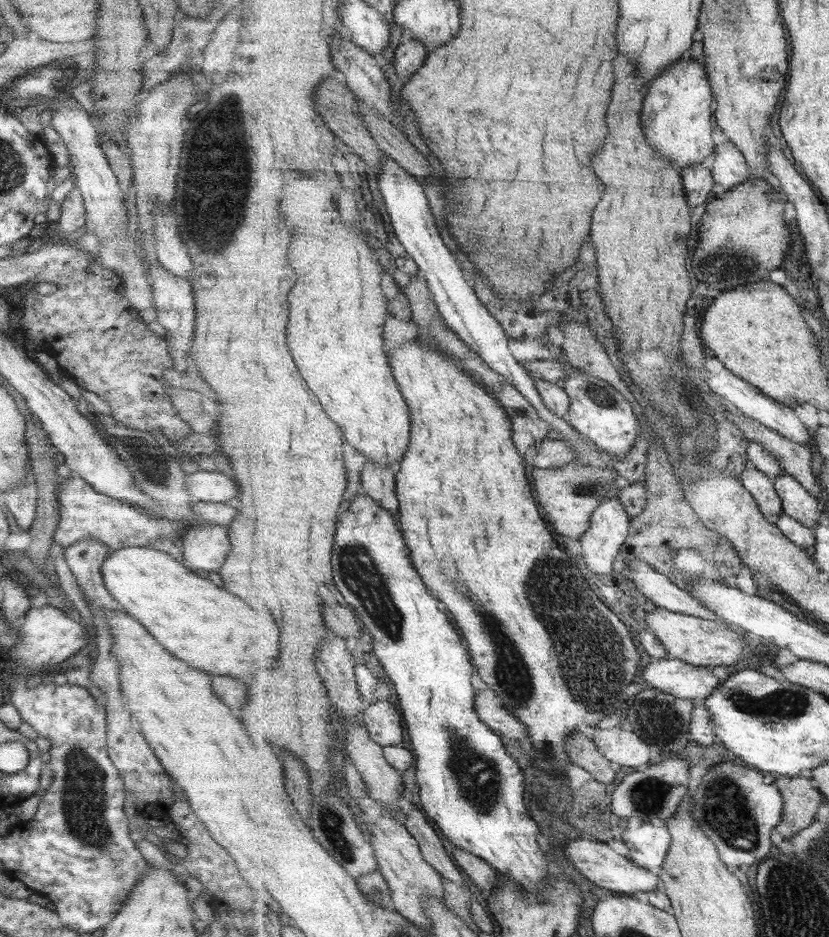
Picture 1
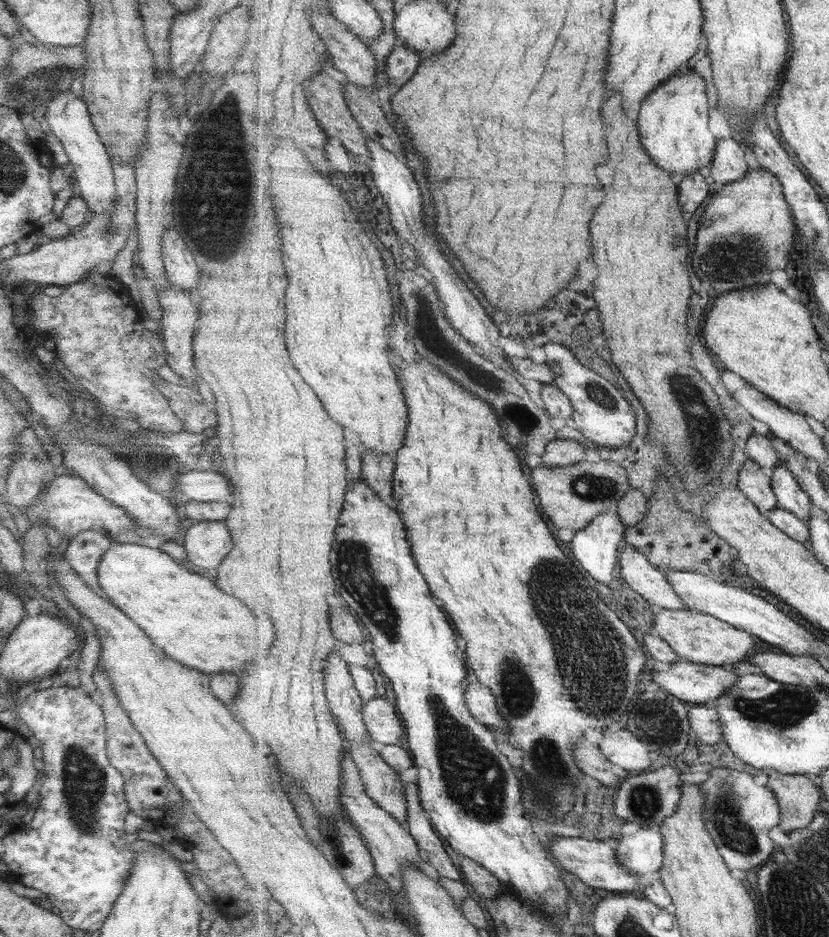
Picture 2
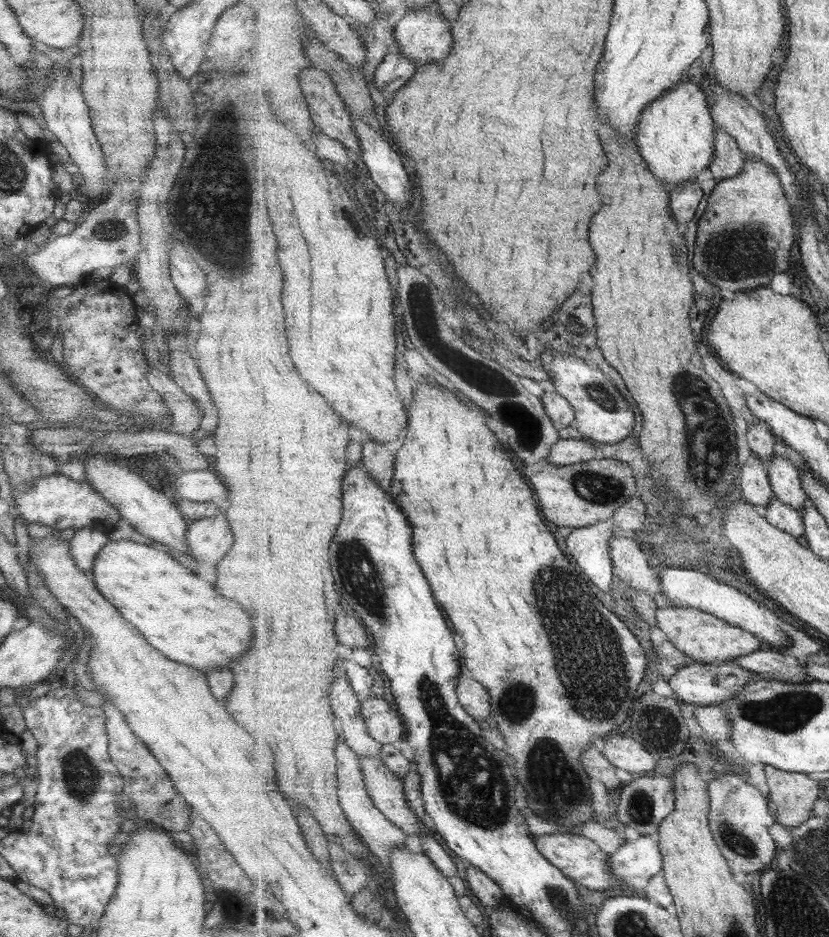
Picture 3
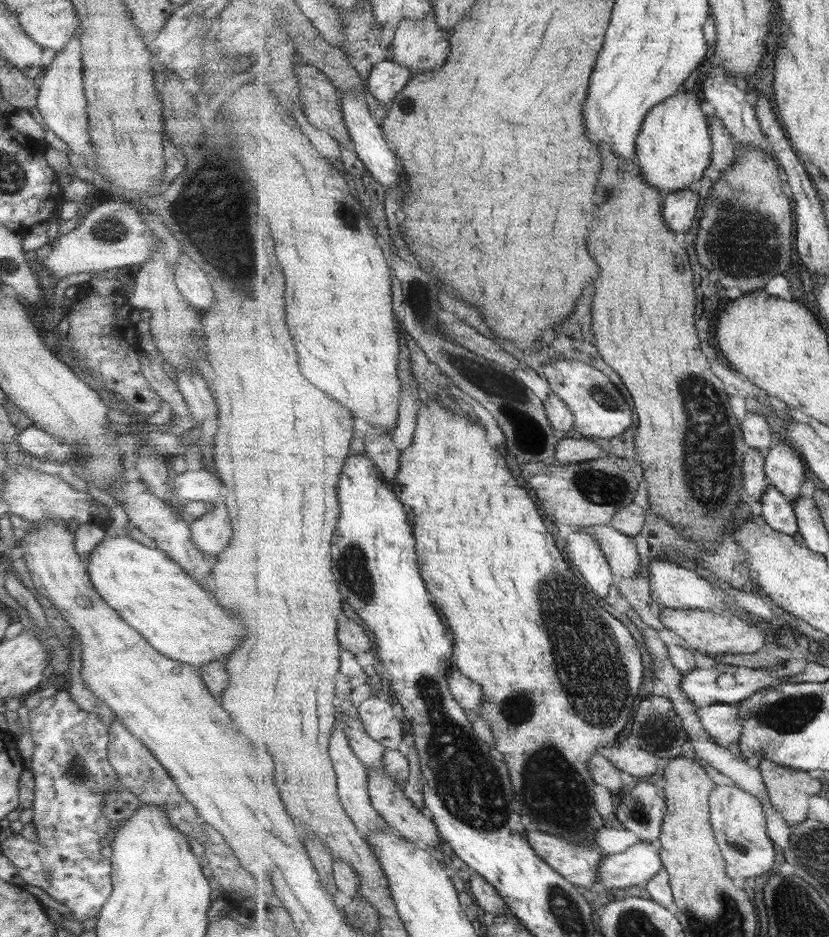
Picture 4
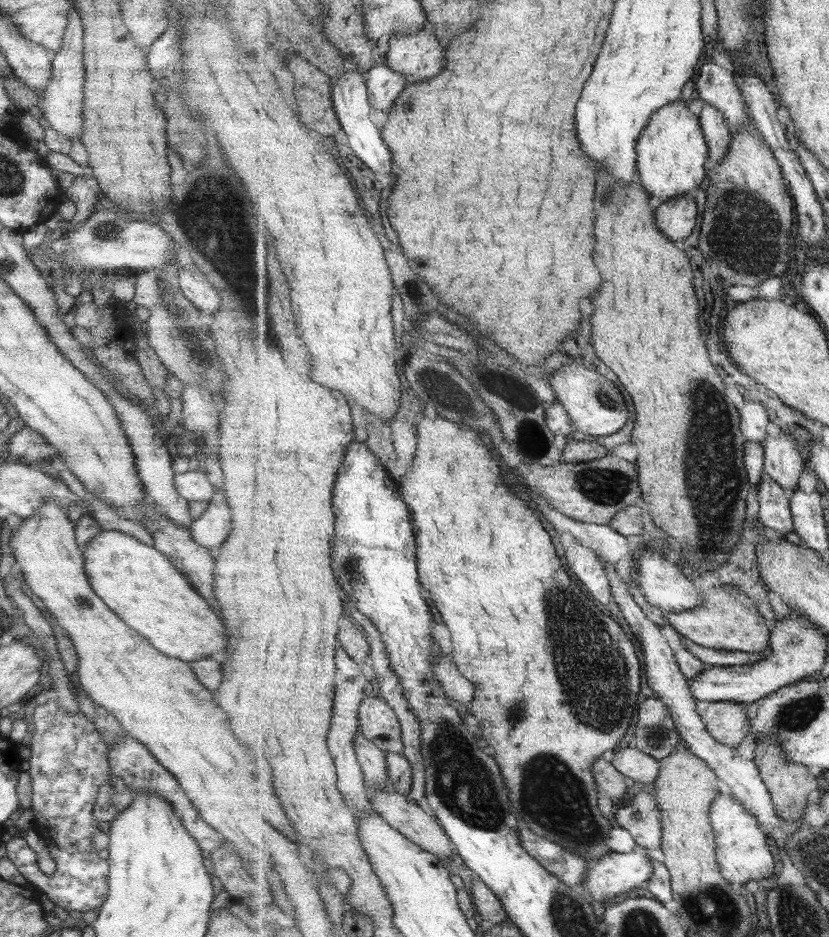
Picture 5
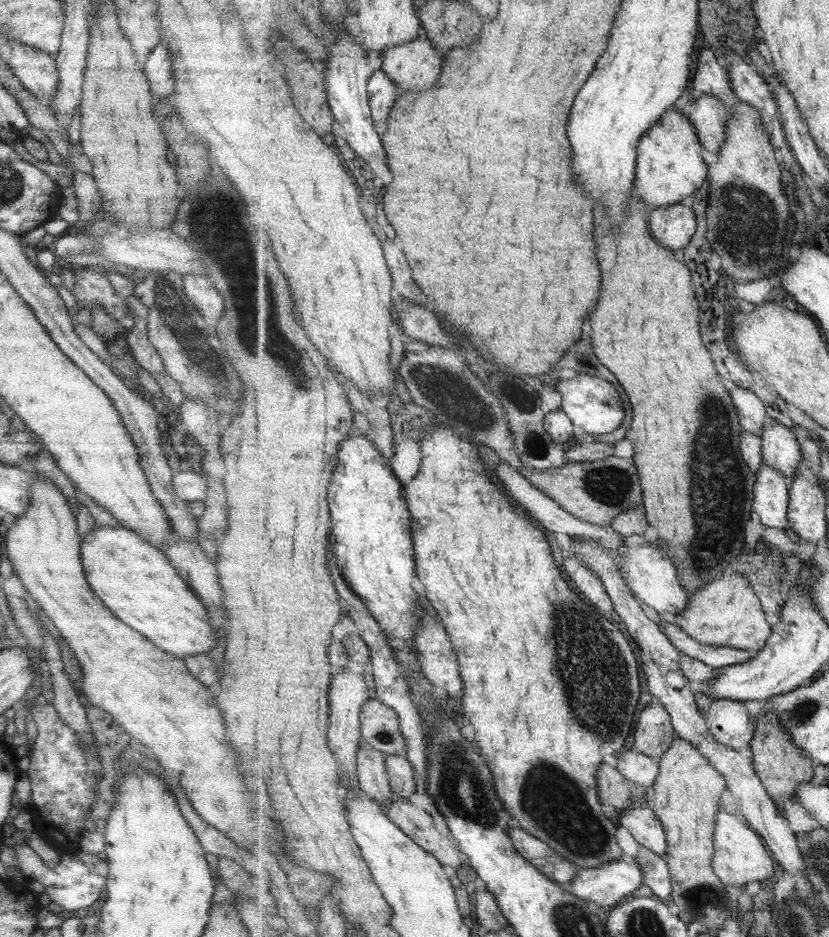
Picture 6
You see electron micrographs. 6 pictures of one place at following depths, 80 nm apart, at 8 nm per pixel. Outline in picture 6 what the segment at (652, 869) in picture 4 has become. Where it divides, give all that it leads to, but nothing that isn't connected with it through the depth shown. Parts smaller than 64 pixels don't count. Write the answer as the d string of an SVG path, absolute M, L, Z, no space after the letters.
M635 858L631 864L627 862L627 860L617 860L613 861L609 864L605 864L599 868L593 869L581 869L579 870L579 874L577 874L577 878L573 879L570 883L565 884L565 889L569 890L573 893L577 898L581 900L586 900L588 903L595 902L595 904L621 904L625 902L625 900L630 898L625 898L625 896L631 896L641 884L644 884L645 873L643 873L643 869L639 868L638 858Z

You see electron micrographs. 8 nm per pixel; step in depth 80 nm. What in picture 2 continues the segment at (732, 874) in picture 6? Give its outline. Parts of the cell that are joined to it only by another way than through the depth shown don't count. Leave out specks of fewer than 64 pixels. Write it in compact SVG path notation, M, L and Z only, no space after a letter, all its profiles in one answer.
M729 768L711 770L708 779L699 784L699 788L701 788L701 792L705 793L705 805L703 805L705 828L709 830L709 834L720 848L720 854L728 868L734 873L735 869L738 869L738 874L743 874L751 868L765 866L767 862L771 861L769 856L775 850L775 842L771 840L769 830L775 826L779 828L781 823L781 807L779 807L775 793L766 786L755 784L753 775L749 772Z

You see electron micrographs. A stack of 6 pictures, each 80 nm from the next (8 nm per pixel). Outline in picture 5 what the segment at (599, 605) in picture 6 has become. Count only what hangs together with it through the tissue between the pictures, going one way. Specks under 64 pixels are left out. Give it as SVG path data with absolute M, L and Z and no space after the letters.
M575 537L575 543L565 551L565 558L569 570L584 584L588 592L597 598L597 602L603 602L609 610L614 607L613 591L609 584L609 577L602 560L592 548L587 548Z

